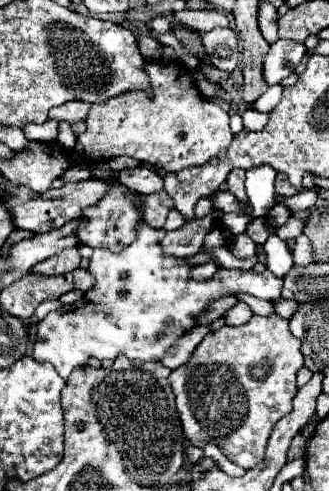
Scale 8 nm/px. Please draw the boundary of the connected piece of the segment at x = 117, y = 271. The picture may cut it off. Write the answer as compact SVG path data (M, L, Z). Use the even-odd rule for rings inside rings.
M140 221L136 227L136 241L124 247L122 251L110 251L110 249L94 249L88 265L88 273L94 277L92 289L88 289L78 301L64 305L62 309L48 313L42 321L38 321L38 341L34 345L32 357L42 363L52 363L54 369L62 375L62 379L68 379L70 373L86 365L90 357L98 359L116 359L120 353L124 353L128 359L138 361L162 361L168 349L190 329L200 325L200 317L208 311L208 305L226 297L226 295L238 295L238 293L250 293L258 299L278 301L282 279L278 279L272 271L256 273L254 269L240 271L240 269L224 269L220 267L210 279L206 281L194 281L190 277L192 265L186 257L174 257L166 255L162 249L162 239L166 235L164 229L154 229L146 221Z

